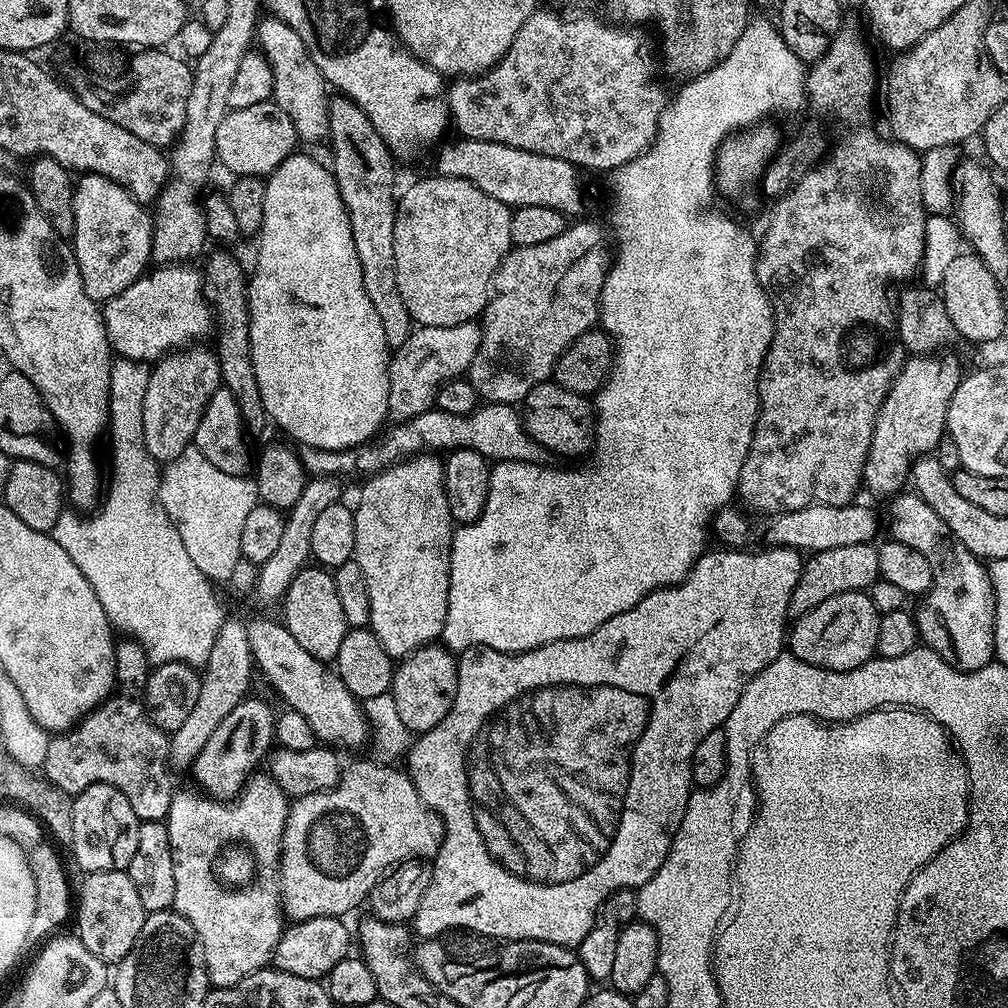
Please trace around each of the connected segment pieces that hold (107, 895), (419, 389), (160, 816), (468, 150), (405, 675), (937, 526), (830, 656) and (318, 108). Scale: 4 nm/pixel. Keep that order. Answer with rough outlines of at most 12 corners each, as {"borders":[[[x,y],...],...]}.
{"borders":[[[127,871],[78,884],[75,935],[115,966],[146,913]],[[476,320],[417,327],[388,361],[388,420],[433,407],[474,362]],[[116,646],[112,695],[49,739],[47,783],[109,784],[167,821],[170,736],[146,707],[147,652]],[[449,139],[435,175],[513,210],[583,217],[584,180],[562,158]],[[437,642],[395,665],[390,695],[409,733],[434,730],[458,690]],[[922,497],[888,508],[891,539],[940,587],[920,640],[959,672],[996,651],[987,567]],[[865,591],[795,619],[789,653],[849,672],[873,659],[881,613]],[[264,18],[255,43],[297,137],[327,141],[330,88],[306,42]]]}

